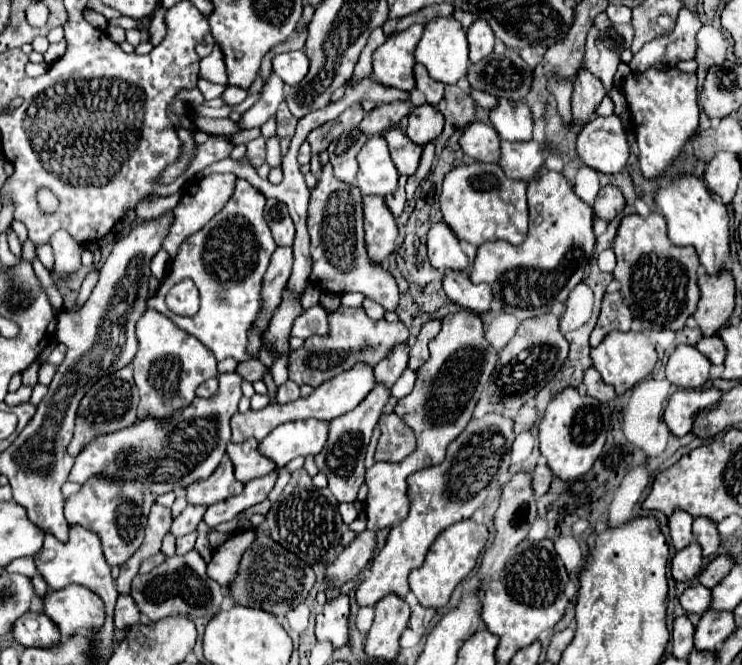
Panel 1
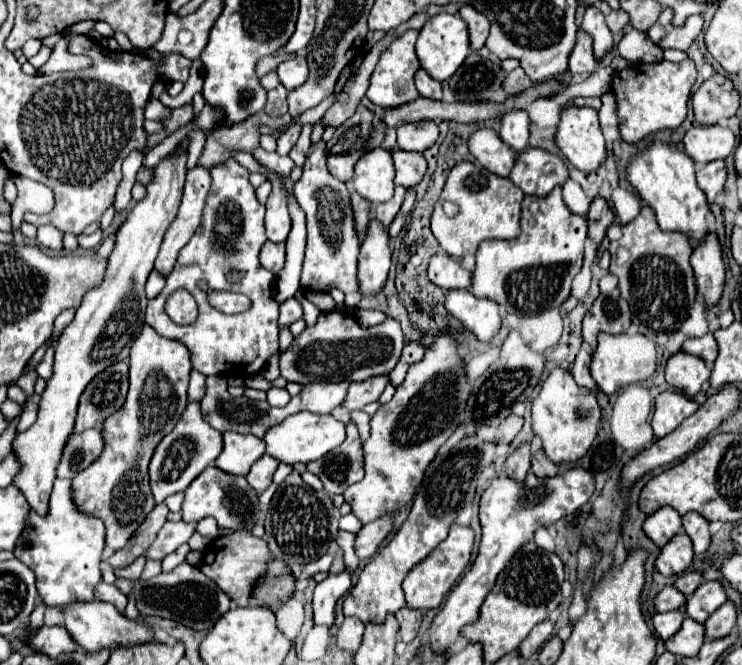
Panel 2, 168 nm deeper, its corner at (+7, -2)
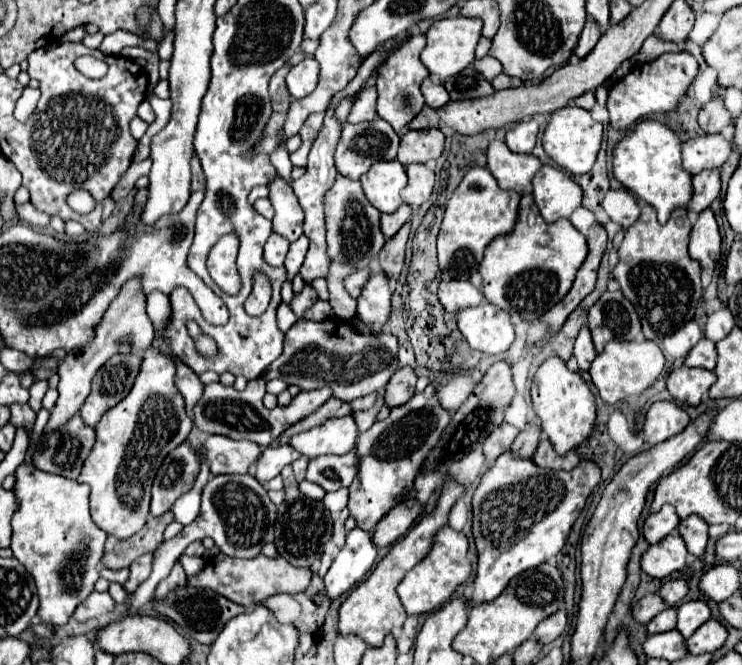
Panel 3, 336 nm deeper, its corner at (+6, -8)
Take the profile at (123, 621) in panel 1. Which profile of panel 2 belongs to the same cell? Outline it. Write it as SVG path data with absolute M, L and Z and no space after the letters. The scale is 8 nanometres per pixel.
M99 583L95 587L95 599L107 601L107 603L115 605L119 613L123 613L125 611L125 605L127 605L127 597L115 585L107 585L107 583Z

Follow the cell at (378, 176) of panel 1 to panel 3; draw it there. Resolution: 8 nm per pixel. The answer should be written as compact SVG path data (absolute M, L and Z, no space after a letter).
M378 161L362 177L366 199L380 211L392 213L402 205L400 189L406 185L406 171L400 161Z

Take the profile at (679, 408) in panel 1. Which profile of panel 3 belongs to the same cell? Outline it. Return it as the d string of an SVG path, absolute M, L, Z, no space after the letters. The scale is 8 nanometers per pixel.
M656 401L646 413L646 423L644 423L646 443L650 445L662 443L680 433L688 423L690 423L688 413L682 407L678 407L674 401Z

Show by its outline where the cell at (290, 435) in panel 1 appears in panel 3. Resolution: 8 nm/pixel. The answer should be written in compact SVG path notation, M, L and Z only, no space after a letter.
M340 417L340 419L328 419L308 431L296 433L290 437L288 445L294 447L300 455L314 459L320 455L344 455L348 449L352 449L356 443L356 423L354 419Z

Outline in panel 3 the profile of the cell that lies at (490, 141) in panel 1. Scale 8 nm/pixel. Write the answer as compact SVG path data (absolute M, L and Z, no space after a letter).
M490 141L486 157L486 167L492 171L502 189L510 189L522 195L532 191L532 177L542 165L534 155L512 153L502 141Z

